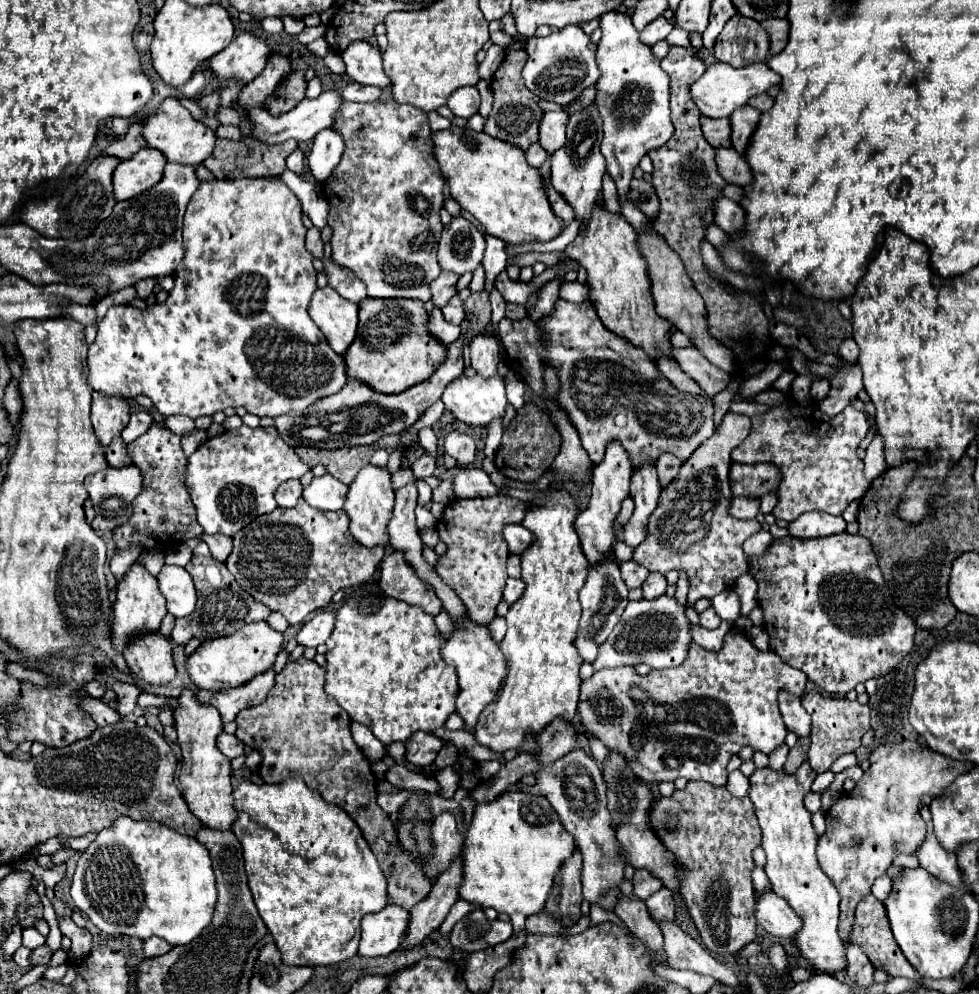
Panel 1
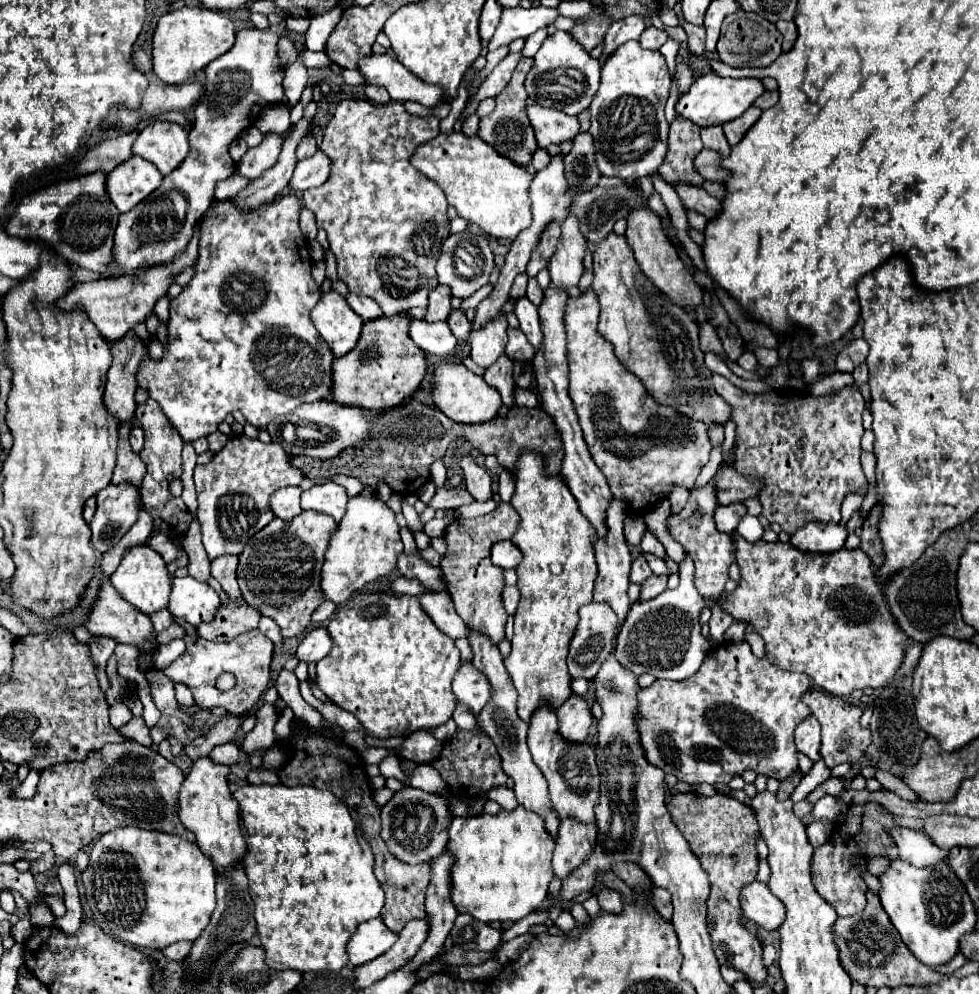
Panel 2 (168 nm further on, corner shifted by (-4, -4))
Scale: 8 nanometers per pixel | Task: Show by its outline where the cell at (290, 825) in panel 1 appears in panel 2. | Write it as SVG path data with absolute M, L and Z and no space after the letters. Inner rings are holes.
M246 784L232 798L238 802L246 830L248 854L244 856L244 872L254 900L256 930L266 954L264 962L272 970L340 972L348 964L346 944L356 926L378 918L384 906L384 890L374 876L372 850L352 820L348 806L332 792L322 792L314 786Z

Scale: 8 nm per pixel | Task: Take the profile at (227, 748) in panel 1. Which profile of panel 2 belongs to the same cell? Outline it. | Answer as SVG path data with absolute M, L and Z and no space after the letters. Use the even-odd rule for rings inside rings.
M234 742L228 744L218 744L212 752L210 752L210 760L216 764L226 764L232 766L238 760L238 746Z

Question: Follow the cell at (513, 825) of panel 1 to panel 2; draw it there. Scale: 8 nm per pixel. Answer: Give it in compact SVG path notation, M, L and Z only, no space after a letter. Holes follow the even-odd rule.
M518 806L512 812L500 810L496 816L480 814L474 818L454 818L448 828L446 850L452 854L452 904L458 912L472 914L480 922L516 922L528 916L548 894L548 882L552 880L552 852L554 838L544 830L544 820L534 812Z

